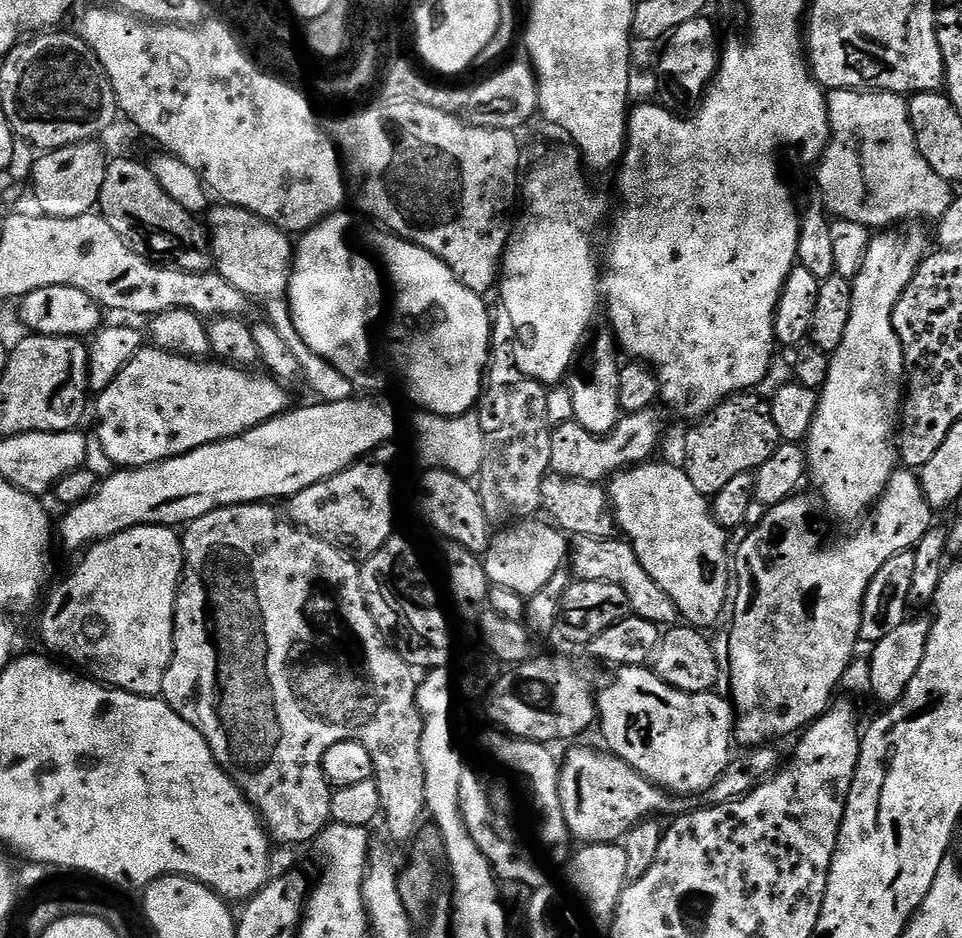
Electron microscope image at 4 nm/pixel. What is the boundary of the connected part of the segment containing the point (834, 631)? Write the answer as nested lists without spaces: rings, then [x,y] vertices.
[[[898,470],[892,475],[874,507],[855,525],[856,533],[837,548],[832,544],[820,548],[820,536],[812,525],[812,500],[800,495],[793,494],[767,509],[756,529],[734,552],[735,559],[737,556],[748,563],[748,572],[756,583],[752,604],[740,604],[736,608],[736,621],[728,636],[728,660],[726,656],[726,676],[732,679],[730,699],[738,717],[734,740],[737,745],[744,744],[745,749],[780,742],[776,740],[783,736],[795,737],[828,711],[834,700],[832,691],[841,687],[846,670],[857,655],[864,599],[874,574],[894,554],[915,549],[922,534],[934,527],[933,509],[928,507],[917,473],[912,470]]]

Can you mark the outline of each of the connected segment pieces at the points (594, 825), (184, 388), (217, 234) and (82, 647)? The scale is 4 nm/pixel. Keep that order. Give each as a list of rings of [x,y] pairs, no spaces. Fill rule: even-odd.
[[[576,748],[560,764],[560,805],[566,818],[569,837],[573,841],[581,840],[581,845],[615,844],[623,841],[628,831],[649,818],[665,818],[683,816],[693,811],[691,799],[675,794],[669,794],[657,784],[651,784],[638,770],[634,770],[625,760],[619,760],[607,750],[595,752],[592,748]]]
[[[145,346],[130,358],[130,362],[120,371],[118,378],[106,386],[106,390],[98,393],[94,400],[94,412],[96,408],[96,440],[100,443],[100,448],[104,451],[104,456],[110,463],[116,464],[117,469],[126,468],[145,468],[151,464],[157,464],[163,460],[169,460],[175,456],[186,454],[190,450],[198,450],[198,446],[213,444],[219,440],[229,440],[246,430],[254,430],[254,426],[262,426],[262,422],[273,420],[275,416],[280,416],[289,411],[288,404],[289,389],[285,385],[279,384],[277,380],[272,379],[267,374],[261,374],[259,371],[238,368],[234,364],[225,364],[223,362],[213,362],[208,358],[193,358],[191,356],[182,356],[178,352],[167,352],[155,346]]]
[[[213,207],[206,216],[215,271],[250,298],[261,296],[265,302],[271,302],[276,296],[284,296],[294,255],[293,241],[288,241],[291,240],[289,233],[244,208],[219,207]]]
[[[137,524],[135,528],[119,532],[117,536],[111,536],[108,540],[101,540],[91,545],[81,556],[84,557],[81,558],[80,565],[56,589],[53,587],[43,601],[44,613],[40,616],[40,636],[44,639],[45,646],[49,648],[47,651],[61,661],[69,660],[70,663],[77,664],[72,666],[110,688],[120,688],[123,692],[135,696],[159,697],[162,693],[164,675],[172,661],[172,643],[176,629],[176,592],[180,588],[180,576],[184,573],[184,546],[177,529],[163,524]]]

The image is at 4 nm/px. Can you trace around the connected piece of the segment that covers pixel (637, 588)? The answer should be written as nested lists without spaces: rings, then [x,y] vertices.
[[[577,536],[570,544],[571,564],[570,572],[576,580],[609,580],[618,586],[622,586],[622,590],[626,590],[626,594],[632,603],[632,612],[639,616],[641,620],[648,620],[652,624],[659,624],[661,626],[672,626],[677,623],[678,613],[670,594],[662,586],[658,586],[658,582],[654,582],[654,578],[650,578],[650,574],[646,574],[646,570],[642,570],[642,562],[638,562],[638,554],[634,554],[634,550],[627,539],[599,540],[589,536]]]

